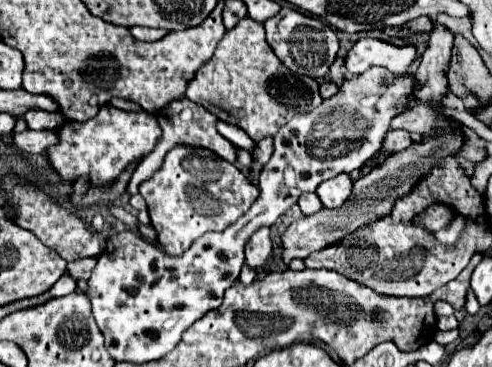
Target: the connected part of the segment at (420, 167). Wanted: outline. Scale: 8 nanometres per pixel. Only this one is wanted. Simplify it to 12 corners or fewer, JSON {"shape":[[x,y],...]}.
{"shape":[[461,135],[423,137],[353,183],[341,209],[293,221],[285,265],[385,217]]}

